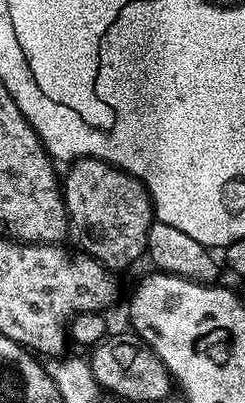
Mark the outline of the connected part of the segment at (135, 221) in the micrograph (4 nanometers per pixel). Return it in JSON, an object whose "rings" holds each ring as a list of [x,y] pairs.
{"rings":[[[83,157],[79,161],[72,162],[68,166],[69,174],[63,177],[63,196],[65,199],[65,212],[68,213],[70,222],[81,228],[82,239],[80,248],[96,261],[106,265],[108,269],[120,271],[128,265],[133,265],[137,260],[145,257],[147,247],[147,231],[153,226],[155,214],[153,203],[149,199],[149,193],[145,190],[145,184],[109,165],[106,161],[100,161],[94,157]]]}

